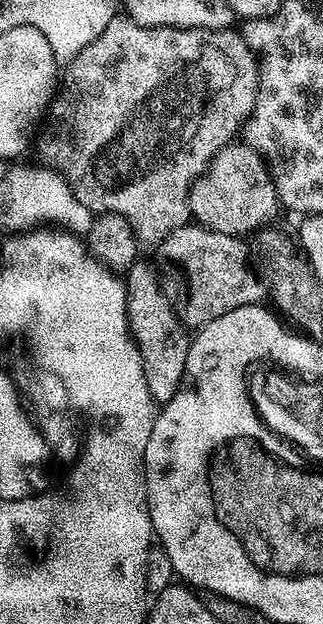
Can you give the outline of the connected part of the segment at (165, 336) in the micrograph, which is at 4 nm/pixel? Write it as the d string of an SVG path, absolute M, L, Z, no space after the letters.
M137 259L127 268L123 283L128 295L128 326L132 331L132 337L135 338L136 345L139 346L140 354L144 360L146 387L150 391L153 401L163 403L174 399L174 395L184 378L190 333L184 322L180 320L177 306L173 302L171 305L167 295L164 294L163 289L165 288L162 286L162 281L154 281L154 274L144 267L144 259Z

